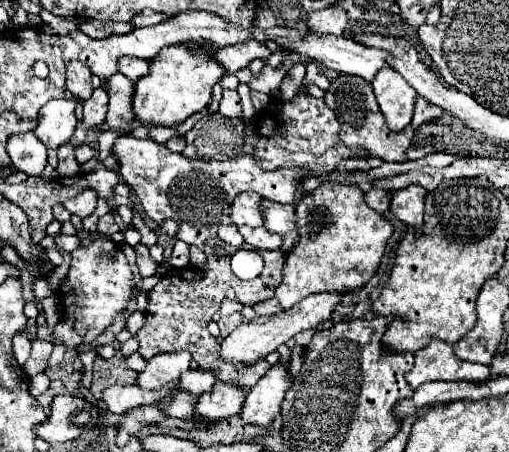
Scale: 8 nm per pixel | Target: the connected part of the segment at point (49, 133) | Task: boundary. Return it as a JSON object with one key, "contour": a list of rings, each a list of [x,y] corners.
{"contour":[[[59,99],[41,107],[33,133],[47,149],[59,149],[73,135],[75,125],[75,99]]]}

